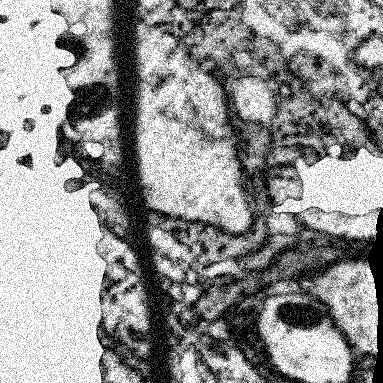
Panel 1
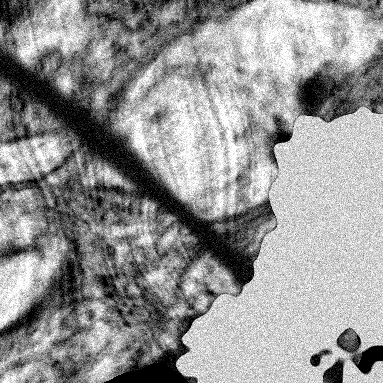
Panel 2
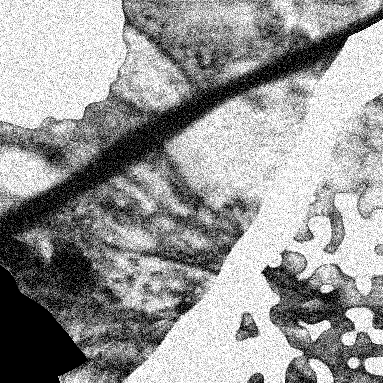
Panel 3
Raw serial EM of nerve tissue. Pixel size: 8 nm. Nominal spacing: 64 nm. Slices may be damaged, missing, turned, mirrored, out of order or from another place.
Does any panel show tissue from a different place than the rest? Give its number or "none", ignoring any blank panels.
none

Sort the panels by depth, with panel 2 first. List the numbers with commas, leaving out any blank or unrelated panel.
2, 3, 1

